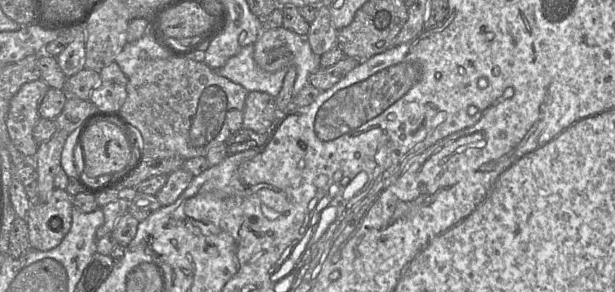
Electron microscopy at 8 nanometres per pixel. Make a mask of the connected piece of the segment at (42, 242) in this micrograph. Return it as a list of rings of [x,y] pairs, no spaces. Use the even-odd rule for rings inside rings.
[[[55,188],[46,202],[39,202],[37,193],[29,201],[26,224],[30,247],[42,252],[49,251],[58,246],[70,230],[73,196],[66,190]]]

